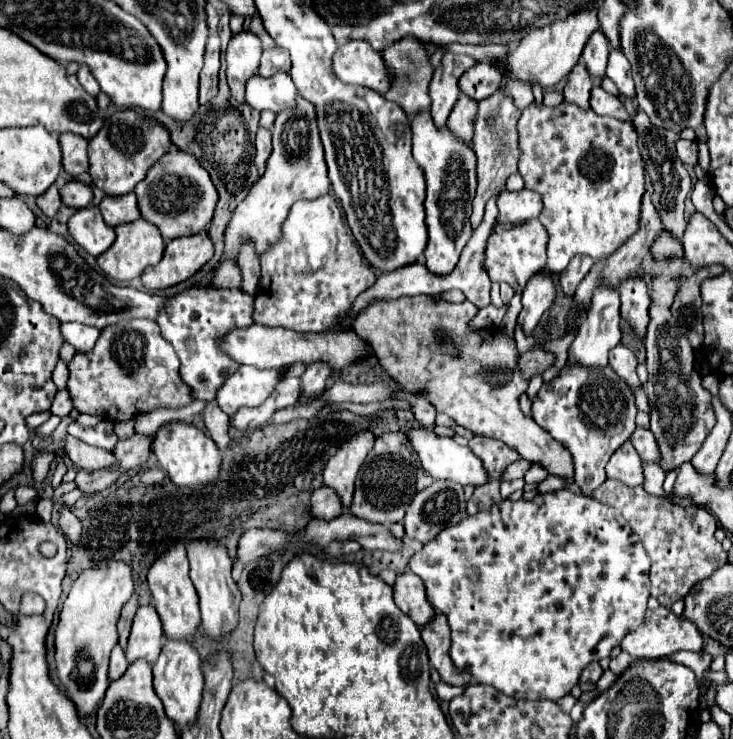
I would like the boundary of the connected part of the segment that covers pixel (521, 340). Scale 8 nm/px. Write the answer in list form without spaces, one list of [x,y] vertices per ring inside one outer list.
[[[515,324],[515,342],[517,342],[517,348],[519,352],[527,352],[531,350],[533,346],[537,346],[537,338],[535,336],[527,336],[519,324]]]

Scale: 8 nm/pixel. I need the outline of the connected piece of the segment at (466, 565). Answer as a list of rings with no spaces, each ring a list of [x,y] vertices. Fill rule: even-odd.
[[[561,488],[557,492],[549,494],[539,494],[533,500],[503,500],[499,504],[493,504],[489,510],[477,512],[475,516],[467,516],[459,524],[445,528],[431,544],[425,544],[419,552],[409,562],[409,570],[417,574],[425,588],[427,588],[427,598],[433,604],[433,608],[439,614],[445,614],[451,626],[451,660],[457,668],[469,672],[477,684],[489,684],[499,688],[499,692],[507,696],[523,696],[527,700],[559,700],[561,696],[569,694],[569,690],[579,682],[581,670],[593,662],[607,658],[609,652],[639,624],[643,622],[645,610],[648,610],[648,600],[651,595],[651,582],[649,570],[651,562],[641,538],[631,530],[627,520],[611,506],[599,504],[591,496],[581,496],[573,494],[569,488]]]

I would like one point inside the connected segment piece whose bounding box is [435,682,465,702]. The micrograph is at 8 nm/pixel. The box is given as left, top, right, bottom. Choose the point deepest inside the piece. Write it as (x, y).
(444, 691)

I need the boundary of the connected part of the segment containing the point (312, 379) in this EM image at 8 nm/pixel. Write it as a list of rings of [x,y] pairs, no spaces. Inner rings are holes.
[[[313,362],[305,374],[301,376],[301,384],[303,384],[303,398],[311,398],[317,396],[317,392],[323,392],[323,388],[327,386],[327,378],[331,374],[331,366],[325,362]]]

